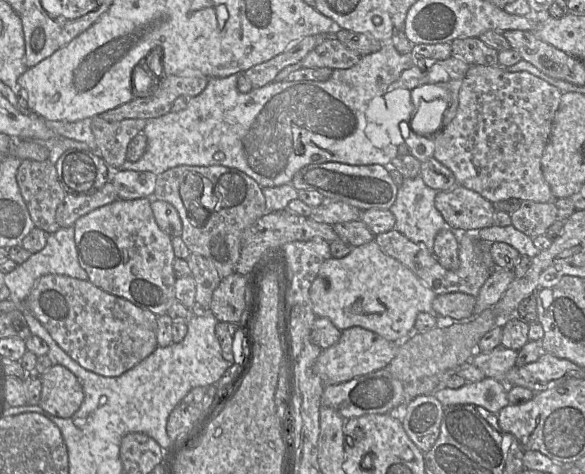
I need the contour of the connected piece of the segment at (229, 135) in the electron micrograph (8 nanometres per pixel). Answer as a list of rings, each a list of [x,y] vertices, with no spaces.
[[[383,43],[383,46],[379,51],[362,56],[354,66],[348,69],[332,69],[332,74],[326,81],[274,81],[263,87],[253,88],[247,93],[242,93],[237,87],[239,74],[232,74],[230,76],[221,78],[210,78],[206,88],[199,95],[192,97],[188,106],[184,110],[178,112],[170,111],[169,113],[160,117],[147,120],[147,124],[142,132],[147,137],[147,149],[144,155],[136,162],[129,162],[126,160],[117,170],[150,171],[156,175],[159,175],[168,169],[182,165],[221,165],[234,168],[245,173],[254,179],[262,188],[291,184],[293,176],[300,169],[310,164],[325,162],[339,162],[349,165],[378,164],[386,167],[388,170],[388,167],[391,166],[391,161],[398,156],[398,146],[405,143],[400,130],[400,123],[409,122],[414,106],[413,102],[391,102],[391,107],[387,107],[384,95],[389,91],[389,86],[400,78],[402,72],[409,69],[413,65],[411,53],[401,54],[391,43]]]

